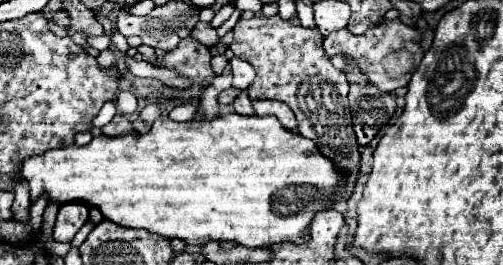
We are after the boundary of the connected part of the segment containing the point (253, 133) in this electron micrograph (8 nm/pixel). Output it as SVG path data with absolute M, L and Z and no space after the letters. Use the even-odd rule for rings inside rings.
M161 115L145 135L125 137L93 137L85 147L69 145L63 149L47 151L39 157L23 161L19 181L27 181L31 187L31 203L47 193L49 203L87 203L97 207L101 215L121 227L145 229L149 233L181 239L187 245L205 245L207 241L233 241L245 247L269 247L275 243L291 241L305 243L309 233L311 215L279 215L271 199L279 189L309 185L315 189L333 189L339 181L339 171L325 159L315 143L295 135L281 127L275 117L243 117L243 115L219 115L211 121L177 123L167 115Z

